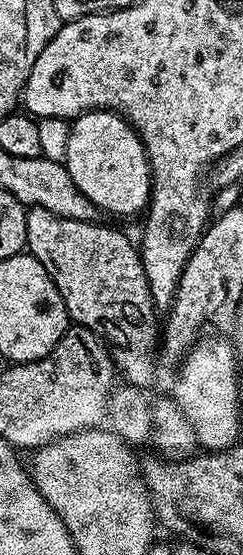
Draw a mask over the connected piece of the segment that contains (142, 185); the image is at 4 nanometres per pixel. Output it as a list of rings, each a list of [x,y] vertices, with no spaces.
[[[100,110],[76,116],[71,124],[67,159],[69,174],[100,213],[135,216],[148,207],[151,199],[151,167],[139,133],[118,112]]]

